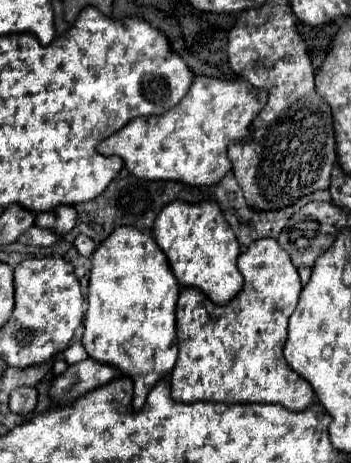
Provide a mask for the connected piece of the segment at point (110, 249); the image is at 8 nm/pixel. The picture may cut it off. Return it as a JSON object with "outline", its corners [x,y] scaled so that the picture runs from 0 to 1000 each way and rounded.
{"outline":[[[339,488],[265,549],[231,739],[265,778],[328,790],[379,821],[373,873],[385,890],[407,881],[425,842],[487,808],[499,790],[504,644],[510,613],[481,587],[470,549],[425,505],[407,505],[379,488]]]}

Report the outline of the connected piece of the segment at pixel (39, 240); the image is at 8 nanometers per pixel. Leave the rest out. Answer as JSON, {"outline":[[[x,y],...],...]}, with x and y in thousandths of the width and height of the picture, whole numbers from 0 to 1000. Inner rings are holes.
{"outline":[[[88,488],[77,501],[66,501],[48,523],[60,527],[88,527],[88,531],[151,531],[168,514],[151,501],[134,501],[128,492]]]}

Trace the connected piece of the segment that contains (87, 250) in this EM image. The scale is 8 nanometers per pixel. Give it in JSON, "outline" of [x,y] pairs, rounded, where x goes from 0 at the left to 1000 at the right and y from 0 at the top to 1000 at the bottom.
{"outline":[[[225,505],[225,510],[214,514],[214,536],[219,536],[219,544],[225,544],[225,549],[254,553],[254,549],[271,540],[271,523],[265,523],[254,510]]]}

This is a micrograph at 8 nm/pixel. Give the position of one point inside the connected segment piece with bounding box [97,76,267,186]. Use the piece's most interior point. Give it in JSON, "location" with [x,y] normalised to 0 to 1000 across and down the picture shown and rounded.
{"location":[536,311]}

